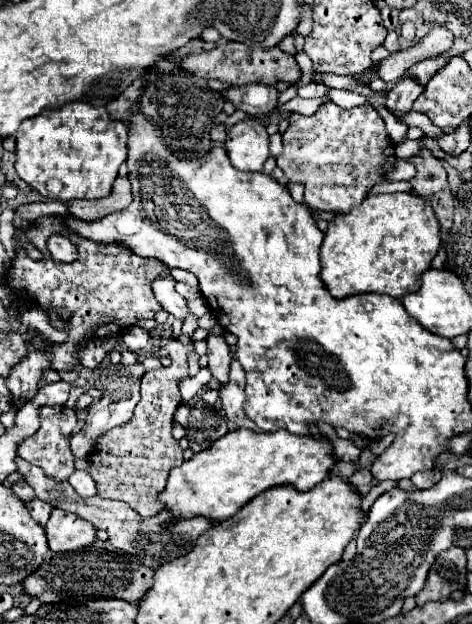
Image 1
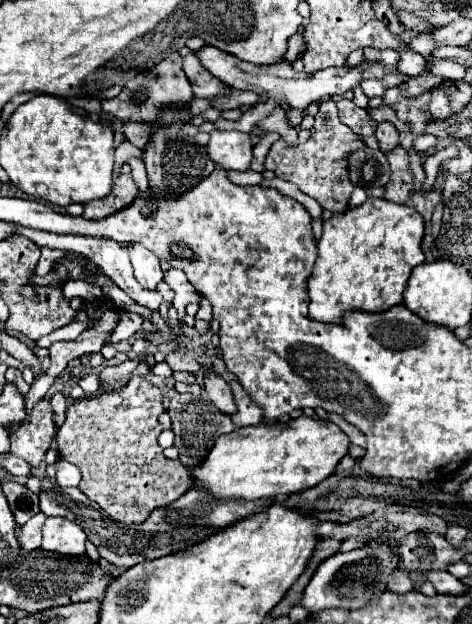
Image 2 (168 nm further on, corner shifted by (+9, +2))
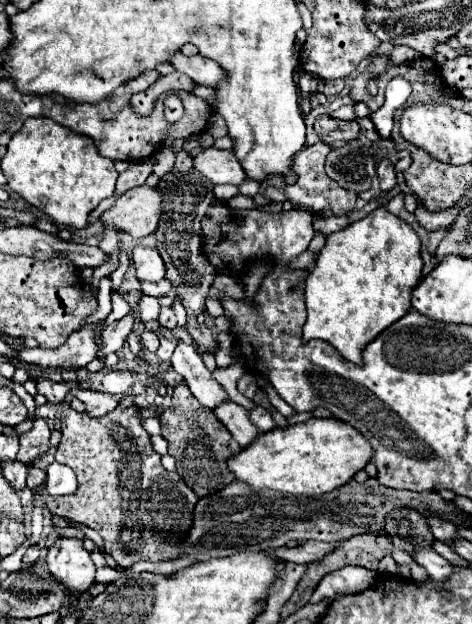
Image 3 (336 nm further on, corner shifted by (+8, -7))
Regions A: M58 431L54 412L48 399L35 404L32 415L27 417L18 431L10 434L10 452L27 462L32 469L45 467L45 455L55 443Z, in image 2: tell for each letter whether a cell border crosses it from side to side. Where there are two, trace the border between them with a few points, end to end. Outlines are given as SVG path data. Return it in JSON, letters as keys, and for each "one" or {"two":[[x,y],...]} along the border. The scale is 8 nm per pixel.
{"A":"one"}

